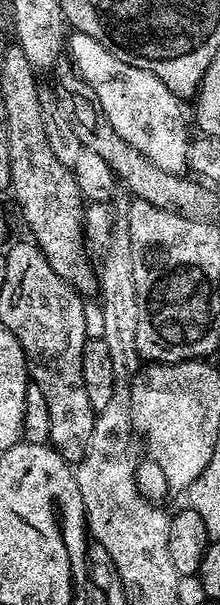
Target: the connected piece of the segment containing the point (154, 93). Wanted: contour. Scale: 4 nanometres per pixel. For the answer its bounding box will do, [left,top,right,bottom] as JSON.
[68,32,192,174]

